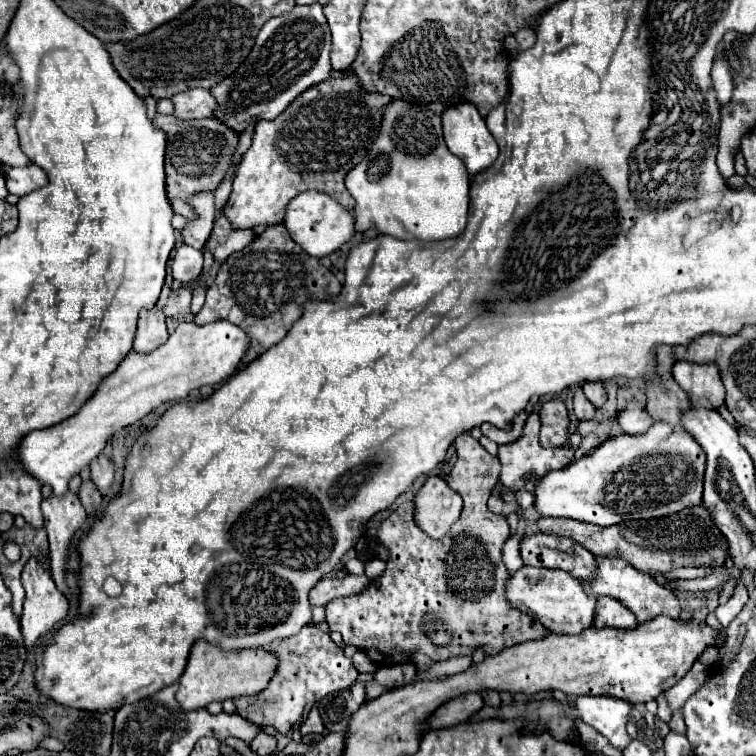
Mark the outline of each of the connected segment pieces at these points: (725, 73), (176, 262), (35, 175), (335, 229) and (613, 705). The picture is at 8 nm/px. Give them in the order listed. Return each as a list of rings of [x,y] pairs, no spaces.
[[[720,57],[714,67],[712,67],[712,81],[714,81],[714,89],[716,89],[716,95],[720,99],[722,105],[726,105],[732,97],[732,91],[734,91],[734,83],[732,83],[732,77],[730,77],[730,69],[728,69],[728,63],[724,57]]]
[[[186,245],[178,247],[172,259],[172,277],[176,281],[192,283],[198,279],[200,271],[202,271],[202,251]]]
[[[38,165],[28,167],[10,167],[6,173],[6,187],[12,195],[24,197],[48,183],[46,173]]]
[[[300,193],[296,195],[288,207],[286,207],[286,217],[284,217],[284,227],[288,235],[308,253],[314,257],[324,257],[340,249],[344,243],[350,241],[354,235],[354,217],[350,211],[342,209],[332,197],[324,193]]]
[[[584,695],[574,703],[582,721],[602,733],[616,749],[622,751],[632,741],[626,731],[628,715],[632,709],[630,701],[608,695]]]

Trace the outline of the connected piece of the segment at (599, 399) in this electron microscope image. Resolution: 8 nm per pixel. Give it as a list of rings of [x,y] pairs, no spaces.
[[[590,381],[590,383],[584,383],[582,389],[584,389],[586,397],[590,399],[590,403],[592,403],[594,407],[602,407],[602,405],[604,405],[604,401],[606,401],[604,383],[600,383],[600,381]]]

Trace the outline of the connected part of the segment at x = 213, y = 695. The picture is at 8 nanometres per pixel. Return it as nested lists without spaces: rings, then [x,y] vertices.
[[[198,639],[190,651],[190,659],[186,671],[180,677],[180,689],[176,693],[178,703],[184,709],[206,707],[212,701],[236,699],[242,695],[256,695],[264,691],[278,669],[278,659],[264,647],[250,649],[222,649],[210,645],[204,639]]]

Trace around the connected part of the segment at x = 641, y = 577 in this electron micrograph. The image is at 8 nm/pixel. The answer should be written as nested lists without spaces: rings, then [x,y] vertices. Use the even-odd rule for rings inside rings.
[[[594,557],[594,561],[596,561],[594,579],[582,581],[582,587],[586,587],[586,591],[590,591],[590,595],[608,595],[608,597],[622,601],[628,609],[632,609],[638,623],[644,623],[658,615],[668,615],[672,619],[678,619],[680,605],[678,605],[674,591],[658,585],[654,579],[650,579],[648,573],[634,569],[628,561],[618,559],[618,557]]]

